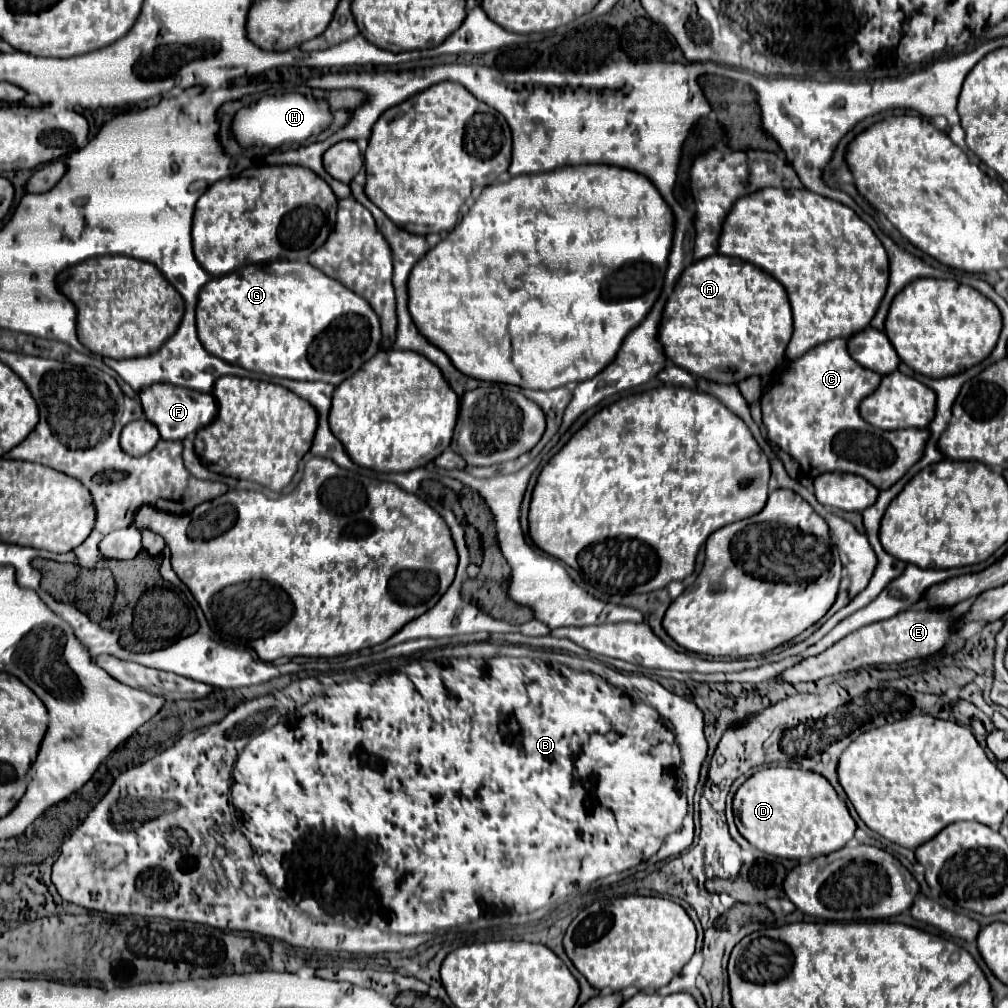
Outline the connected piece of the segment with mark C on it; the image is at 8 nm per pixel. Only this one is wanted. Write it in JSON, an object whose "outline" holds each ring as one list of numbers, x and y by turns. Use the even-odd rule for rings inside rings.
{"outline":[[835,338,833,342,823,342,809,350,809,354,799,360,789,362,785,368,777,370,769,392,761,398,761,420,765,426,767,440,779,450,787,452,801,466,801,474,807,478,817,478,825,472,849,472,867,478,879,490,889,490,897,480,901,480,907,470,921,460,925,444,929,440,929,430,877,430,869,426,859,414,859,404,867,394,873,394,881,384,881,376,857,364,847,352,847,340]]}

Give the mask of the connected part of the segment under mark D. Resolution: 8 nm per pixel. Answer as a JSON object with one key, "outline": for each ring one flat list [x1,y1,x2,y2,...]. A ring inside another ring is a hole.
{"outline":[[765,768,755,772,735,794,733,812,737,828,745,840,749,840,757,850,777,856,777,858,817,858,819,854,829,854,841,850,855,834,857,826,851,818,847,804,837,796,827,778,817,772,805,772,797,768]]}

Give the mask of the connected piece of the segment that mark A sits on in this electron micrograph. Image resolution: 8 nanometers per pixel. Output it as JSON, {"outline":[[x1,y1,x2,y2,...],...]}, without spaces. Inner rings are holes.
{"outline":[[717,254,687,266,665,306,659,340,665,346,667,358,691,372,719,384,739,384,747,376,771,374,785,356,785,348,793,334,793,316,785,288,761,268]]}

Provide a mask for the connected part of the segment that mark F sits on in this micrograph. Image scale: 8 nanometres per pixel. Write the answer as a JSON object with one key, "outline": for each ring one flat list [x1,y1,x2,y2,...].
{"outline":[[151,386,149,390,141,390,139,396,141,396,141,404,147,420,157,426,163,440,183,440,187,434,193,434,209,426,209,422,213,422,213,418,217,416,217,402,213,394,197,394,195,390,177,390,177,386]]}

